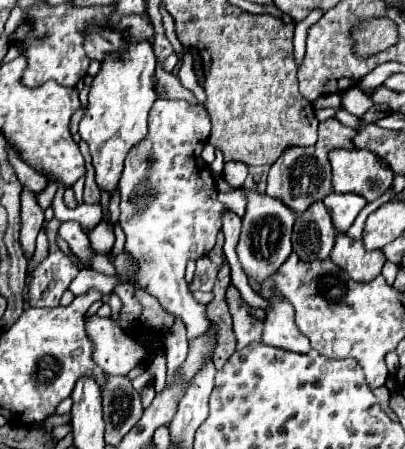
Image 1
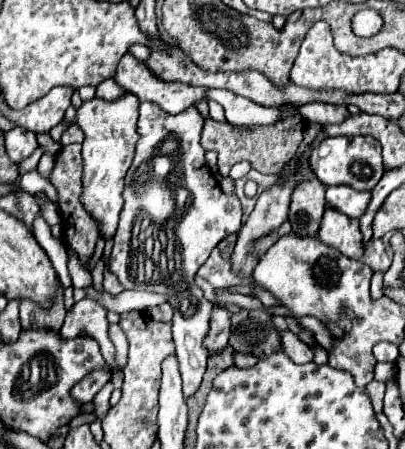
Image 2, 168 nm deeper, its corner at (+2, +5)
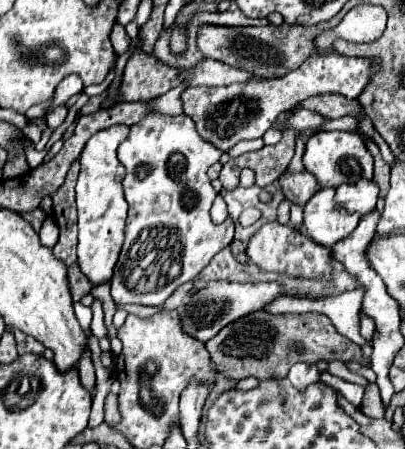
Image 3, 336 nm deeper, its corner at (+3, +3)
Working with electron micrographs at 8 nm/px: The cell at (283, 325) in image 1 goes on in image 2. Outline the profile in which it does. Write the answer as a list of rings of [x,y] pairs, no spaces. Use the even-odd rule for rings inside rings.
[[[286,331],[286,333],[280,333],[280,337],[282,337],[282,349],[286,351],[286,355],[288,355],[296,365],[304,365],[304,363],[308,363],[308,361],[314,359],[312,349],[310,349],[306,343],[302,343],[294,333]]]

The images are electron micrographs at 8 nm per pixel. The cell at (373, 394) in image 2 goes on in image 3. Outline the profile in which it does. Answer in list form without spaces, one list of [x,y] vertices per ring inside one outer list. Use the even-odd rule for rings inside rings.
[[[369,383],[365,387],[365,397],[363,397],[363,405],[361,411],[367,413],[369,417],[383,417],[383,403],[379,397],[379,387],[375,383]]]

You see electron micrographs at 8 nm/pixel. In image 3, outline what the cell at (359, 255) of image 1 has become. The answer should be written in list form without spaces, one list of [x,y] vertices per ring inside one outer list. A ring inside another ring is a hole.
[[[319,189],[311,203],[305,207],[305,229],[307,235],[323,243],[325,247],[333,247],[337,241],[351,235],[357,227],[361,215],[349,215],[333,201],[335,189]]]

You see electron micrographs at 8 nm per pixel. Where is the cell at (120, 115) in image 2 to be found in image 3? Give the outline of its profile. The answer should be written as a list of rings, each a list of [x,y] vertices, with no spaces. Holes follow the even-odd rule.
[[[113,125],[99,133],[95,133],[81,157],[81,173],[77,179],[77,211],[79,211],[79,267],[91,279],[93,285],[99,285],[113,275],[113,267],[117,263],[121,245],[123,245],[123,227],[127,219],[127,201],[123,197],[123,175],[125,167],[117,159],[117,147],[123,139],[127,139],[129,127],[127,125]]]

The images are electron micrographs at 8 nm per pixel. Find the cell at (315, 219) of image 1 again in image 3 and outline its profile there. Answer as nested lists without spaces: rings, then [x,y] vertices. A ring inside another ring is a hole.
[[[287,171],[281,175],[279,185],[281,185],[283,195],[295,205],[307,205],[307,201],[319,191],[317,179],[309,171],[303,171],[303,173]]]

